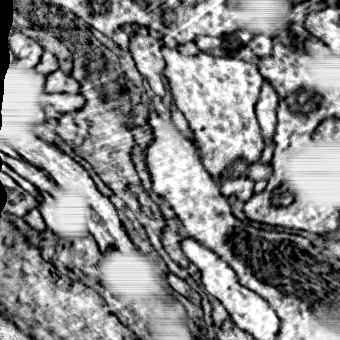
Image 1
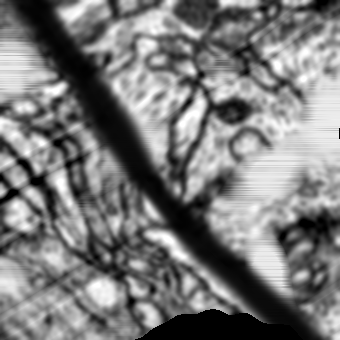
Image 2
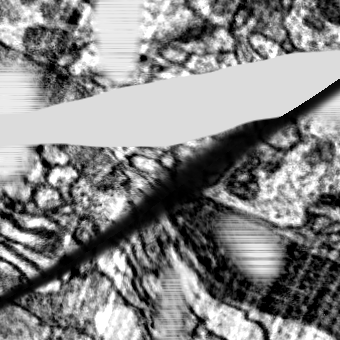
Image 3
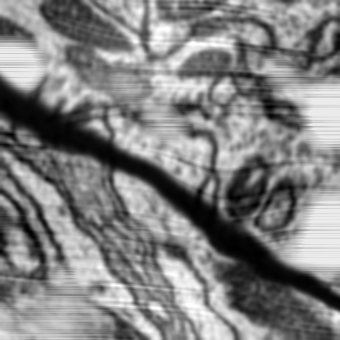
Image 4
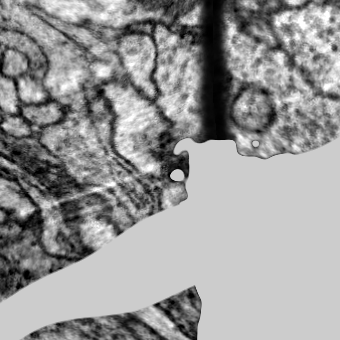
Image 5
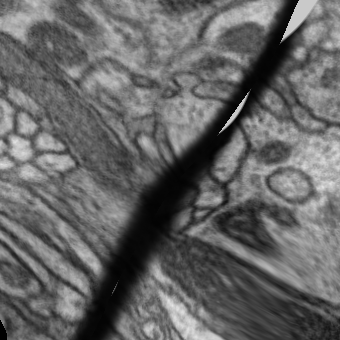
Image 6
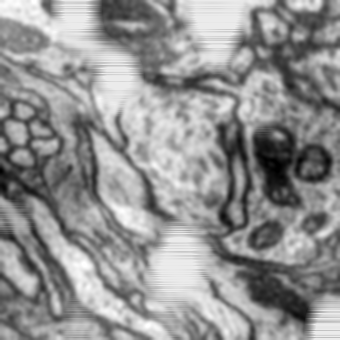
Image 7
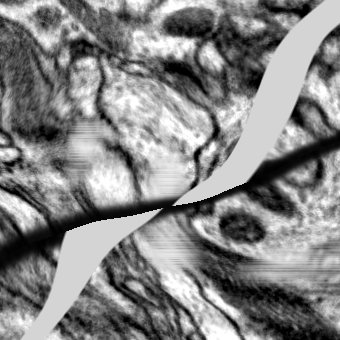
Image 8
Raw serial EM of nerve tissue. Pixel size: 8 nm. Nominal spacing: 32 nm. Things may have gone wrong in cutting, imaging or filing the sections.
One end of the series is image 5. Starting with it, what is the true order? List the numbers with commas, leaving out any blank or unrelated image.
5, 7, 4, 8, 1, 2, 6, 3

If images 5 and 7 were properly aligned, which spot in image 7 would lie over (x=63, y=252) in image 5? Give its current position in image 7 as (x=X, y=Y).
(x=68, y=317)

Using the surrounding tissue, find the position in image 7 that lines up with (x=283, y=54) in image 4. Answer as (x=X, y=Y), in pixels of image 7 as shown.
(x=294, y=15)

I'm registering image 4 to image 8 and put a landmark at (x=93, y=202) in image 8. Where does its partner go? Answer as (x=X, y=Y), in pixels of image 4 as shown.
(x=120, y=188)

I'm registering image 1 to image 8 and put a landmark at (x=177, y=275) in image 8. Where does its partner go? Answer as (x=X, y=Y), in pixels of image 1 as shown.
(x=218, y=269)

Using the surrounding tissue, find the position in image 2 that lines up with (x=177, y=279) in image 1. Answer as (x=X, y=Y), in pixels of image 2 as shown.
(x=134, y=261)

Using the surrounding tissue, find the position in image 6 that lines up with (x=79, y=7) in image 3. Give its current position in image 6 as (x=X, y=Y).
(x=90, y=16)

